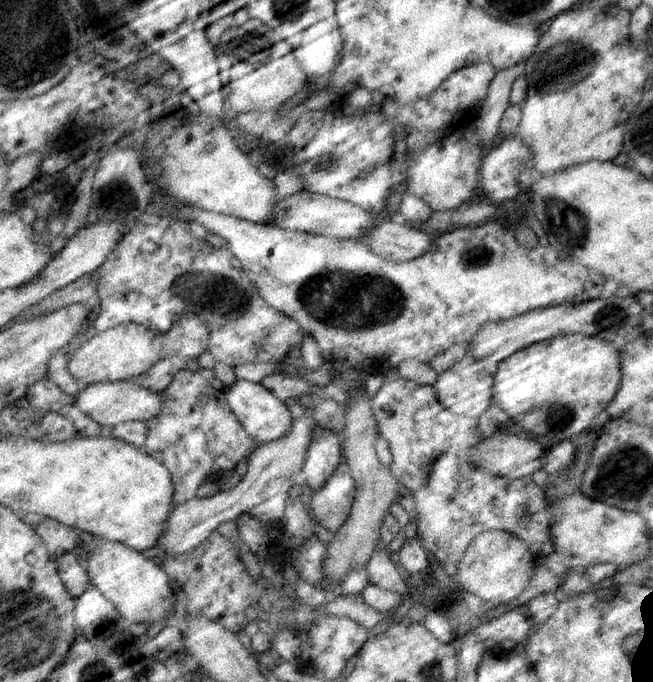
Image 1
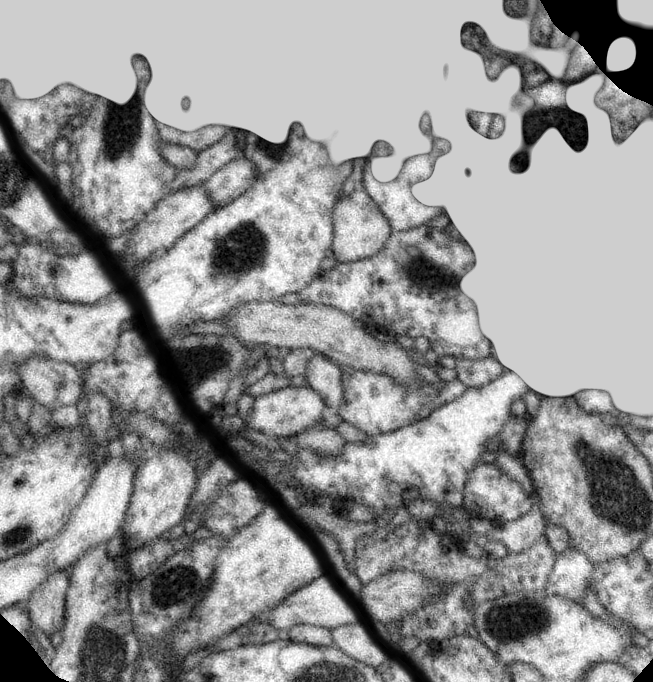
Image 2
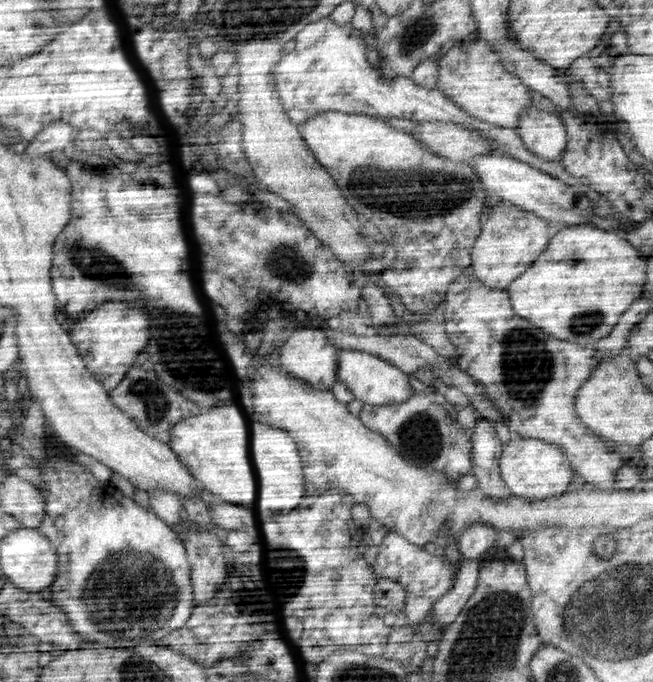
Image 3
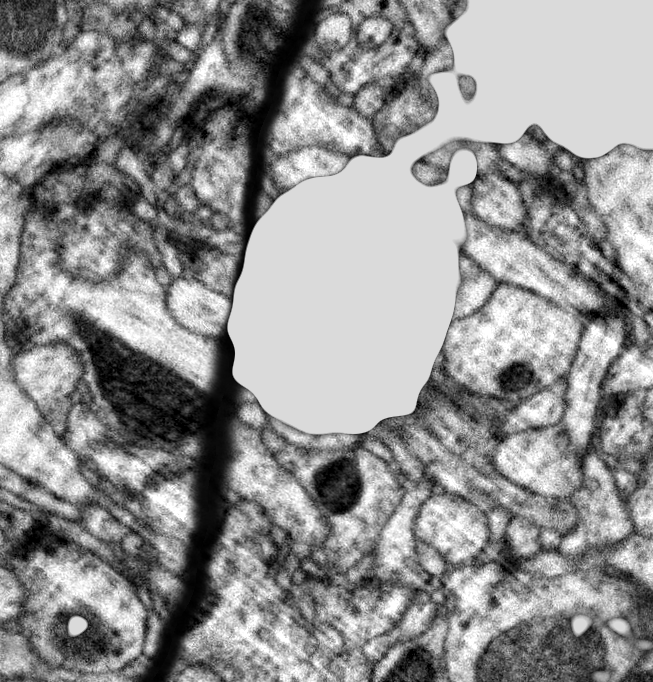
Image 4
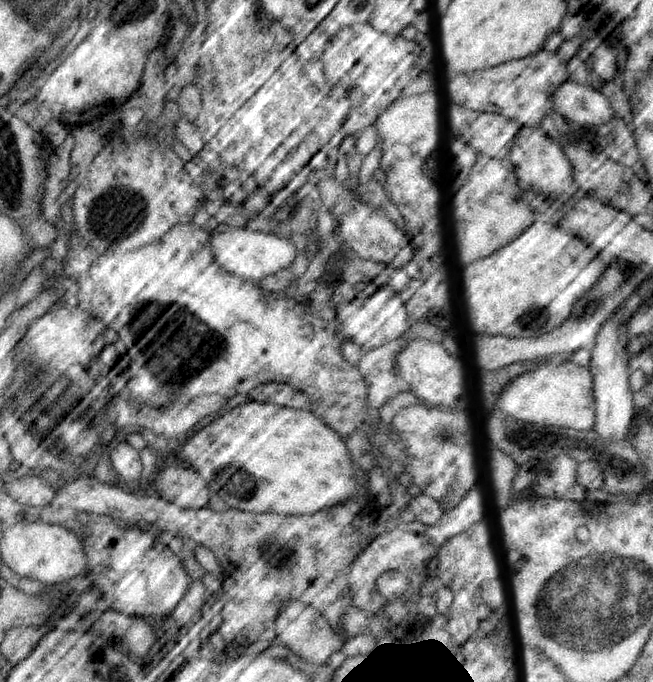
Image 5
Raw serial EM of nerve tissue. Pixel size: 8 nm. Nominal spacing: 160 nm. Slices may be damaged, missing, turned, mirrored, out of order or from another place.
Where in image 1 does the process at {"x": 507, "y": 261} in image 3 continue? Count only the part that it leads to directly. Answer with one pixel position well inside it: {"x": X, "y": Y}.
{"x": 465, "y": 389}

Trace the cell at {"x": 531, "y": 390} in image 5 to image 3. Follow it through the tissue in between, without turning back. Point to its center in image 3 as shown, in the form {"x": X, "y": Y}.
{"x": 613, "y": 404}

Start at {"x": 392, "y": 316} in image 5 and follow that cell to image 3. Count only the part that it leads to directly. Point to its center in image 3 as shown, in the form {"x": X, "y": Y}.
{"x": 308, "y": 356}

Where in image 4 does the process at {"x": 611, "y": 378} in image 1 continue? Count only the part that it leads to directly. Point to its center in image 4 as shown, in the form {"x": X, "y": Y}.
{"x": 519, "y": 343}

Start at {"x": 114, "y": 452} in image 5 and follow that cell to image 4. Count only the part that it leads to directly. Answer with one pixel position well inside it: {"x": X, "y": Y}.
{"x": 100, "y": 522}

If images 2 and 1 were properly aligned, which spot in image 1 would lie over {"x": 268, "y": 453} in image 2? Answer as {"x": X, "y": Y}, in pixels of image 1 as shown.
{"x": 231, "y": 437}

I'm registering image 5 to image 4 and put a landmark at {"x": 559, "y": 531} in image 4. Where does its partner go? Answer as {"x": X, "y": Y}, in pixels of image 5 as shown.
{"x": 606, "y": 466}

